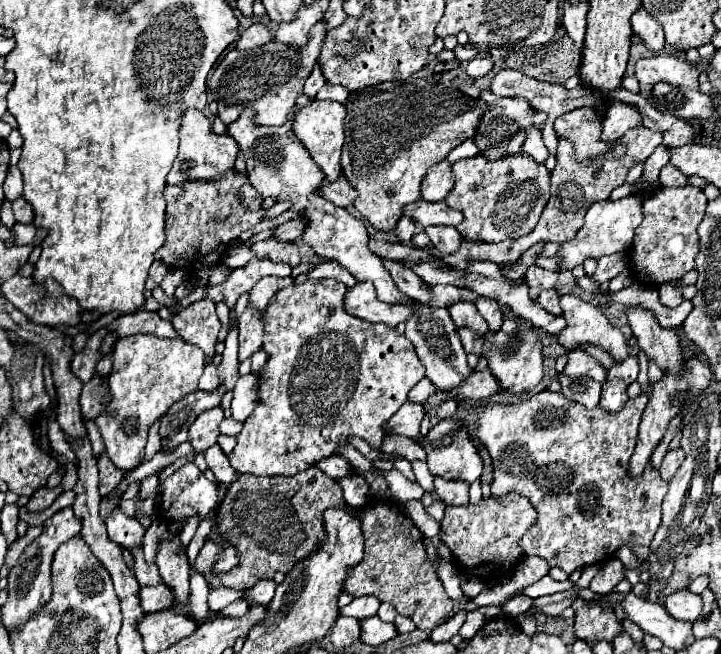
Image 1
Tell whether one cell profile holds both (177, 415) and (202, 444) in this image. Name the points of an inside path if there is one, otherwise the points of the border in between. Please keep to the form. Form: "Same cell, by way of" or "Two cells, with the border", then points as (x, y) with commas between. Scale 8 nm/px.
Two cells, with the border (188, 441), (188, 432), (191, 428), (191, 425), (193, 424), (193, 421), (203, 411), (208, 411), (212, 408), (217, 408), (220, 405)

